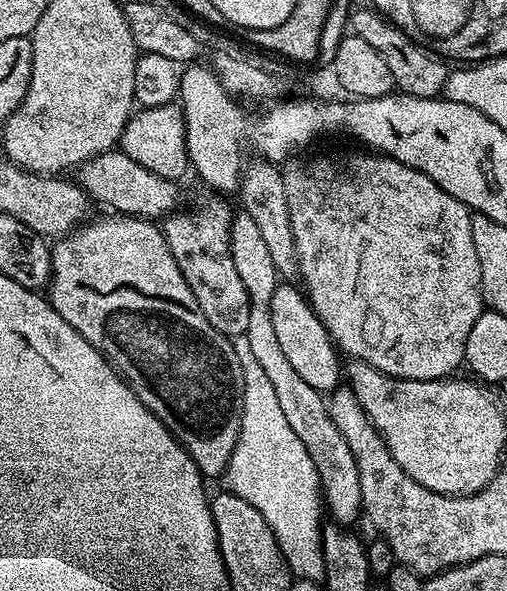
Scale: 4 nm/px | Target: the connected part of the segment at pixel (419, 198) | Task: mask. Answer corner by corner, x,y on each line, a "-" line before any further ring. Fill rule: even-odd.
377,151
362,152
366,153
346,153
343,157
314,157
311,161
295,160
290,163
295,165
287,164
282,169
284,195
288,195
288,215
292,219
292,235
296,239
301,284
310,305
329,331
331,341
347,358
372,363
372,367
400,381
441,381
449,378
453,374
450,372
465,362
468,335
476,319
484,311
480,259
476,259
476,243
472,243
471,210
464,203
452,199
448,191
432,183
428,175
400,163
395,157
387,157

